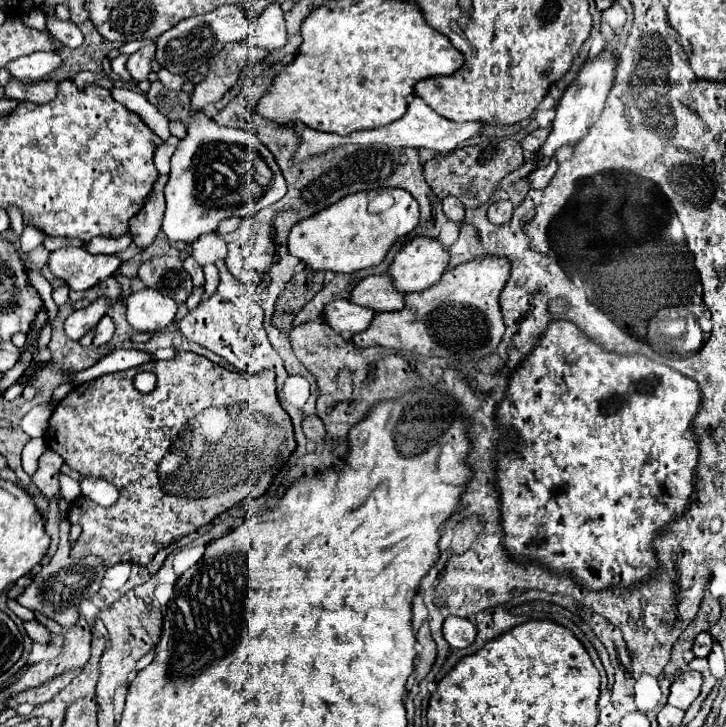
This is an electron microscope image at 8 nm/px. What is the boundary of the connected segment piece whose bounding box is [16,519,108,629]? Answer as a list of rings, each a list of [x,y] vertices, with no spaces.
[[[64,519],[60,521],[60,545],[56,555],[48,565],[42,567],[42,571],[32,579],[32,583],[26,587],[26,591],[16,599],[22,607],[28,607],[32,611],[40,611],[42,615],[54,619],[60,627],[72,629],[78,625],[78,605],[82,599],[90,599],[94,593],[100,591],[102,579],[108,571],[104,561],[96,555],[84,557],[84,559],[72,559],[70,557],[72,543],[70,543],[70,523]]]

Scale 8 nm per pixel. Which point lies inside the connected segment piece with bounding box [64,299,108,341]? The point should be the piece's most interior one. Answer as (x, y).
(80, 322)

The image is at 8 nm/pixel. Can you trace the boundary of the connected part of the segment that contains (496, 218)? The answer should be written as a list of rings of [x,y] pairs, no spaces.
[[[496,201],[488,207],[488,221],[494,225],[504,225],[512,219],[512,211],[514,211],[512,201]]]

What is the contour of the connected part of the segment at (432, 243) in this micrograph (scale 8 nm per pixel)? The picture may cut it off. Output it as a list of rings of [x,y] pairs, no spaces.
[[[418,235],[396,253],[388,273],[398,291],[422,291],[442,277],[448,267],[448,257],[448,251],[436,239]]]

